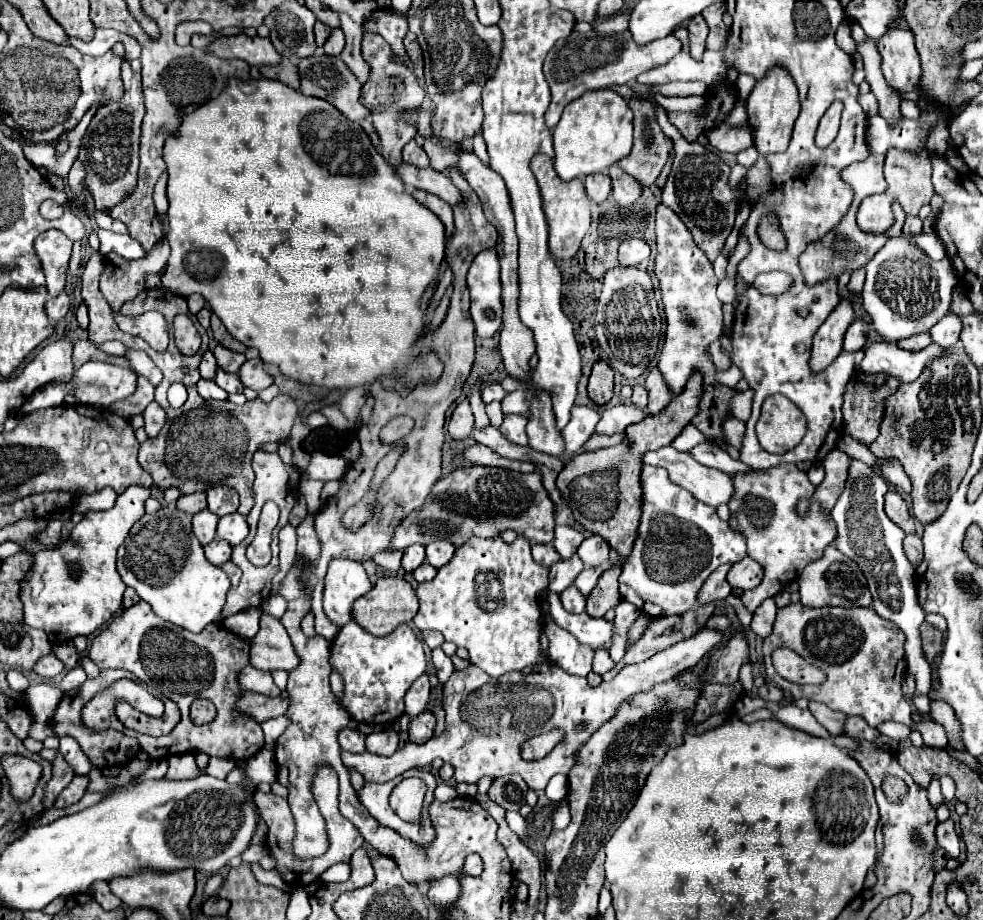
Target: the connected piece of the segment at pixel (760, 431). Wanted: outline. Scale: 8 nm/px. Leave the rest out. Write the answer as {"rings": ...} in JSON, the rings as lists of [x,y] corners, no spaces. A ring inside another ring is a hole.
{"rings":[[[772,395],[762,403],[762,413],[756,423],[756,435],[766,451],[782,455],[798,445],[804,433],[804,415],[784,395]]]}

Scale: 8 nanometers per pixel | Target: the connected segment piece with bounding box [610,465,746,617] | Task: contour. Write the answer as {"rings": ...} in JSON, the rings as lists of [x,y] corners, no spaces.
{"rings":[[[644,465],[642,487],[640,535],[632,555],[618,561],[620,555],[610,551],[610,565],[622,565],[620,595],[624,601],[634,603],[642,613],[652,617],[680,615],[698,605],[698,591],[716,567],[736,563],[746,555],[746,541],[744,535],[718,517],[716,509],[700,503],[684,487],[672,483],[666,469]]]}

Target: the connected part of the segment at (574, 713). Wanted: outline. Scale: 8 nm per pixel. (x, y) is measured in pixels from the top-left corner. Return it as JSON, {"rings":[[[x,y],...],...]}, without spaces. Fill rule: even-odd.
{"rings":[[[702,629],[700,633],[696,633],[694,637],[690,639],[684,639],[660,653],[656,653],[654,657],[650,657],[648,661],[640,663],[640,665],[628,665],[624,667],[612,681],[602,681],[598,687],[590,687],[586,677],[574,677],[574,675],[568,675],[566,671],[562,671],[558,665],[542,665],[542,667],[536,667],[528,673],[508,673],[506,679],[494,679],[494,677],[488,677],[480,667],[476,665],[468,665],[466,669],[462,671],[454,671],[450,681],[444,683],[444,711],[446,711],[446,729],[442,735],[438,737],[432,737],[428,739],[426,743],[422,745],[406,745],[406,747],[400,747],[394,755],[390,757],[382,757],[382,755],[372,755],[368,751],[364,753],[348,753],[348,751],[342,751],[342,763],[348,767],[348,769],[356,769],[364,781],[368,783],[386,783],[398,775],[402,775],[404,771],[412,769],[412,767],[424,767],[424,765],[430,765],[436,757],[440,757],[444,763],[450,763],[454,767],[454,781],[456,783],[478,783],[482,777],[492,777],[492,779],[498,779],[498,777],[504,777],[504,775],[510,775],[510,773],[518,773],[530,789],[534,791],[540,791],[548,785],[550,777],[556,775],[556,773],[568,773],[572,769],[572,763],[574,763],[574,753],[576,749],[604,723],[608,721],[616,707],[628,699],[630,695],[638,693],[638,691],[646,691],[646,689],[652,689],[656,683],[660,681],[666,681],[674,675],[678,675],[680,671],[688,669],[688,667],[694,667],[706,653],[710,653],[712,649],[716,649],[722,641],[722,633],[714,631],[714,629]],[[552,727],[562,727],[566,731],[566,741],[560,743],[560,747],[554,747],[552,753],[546,757],[546,759],[540,759],[540,761],[524,761],[520,757],[520,743],[524,743],[526,739],[534,737],[534,735],[540,735],[542,731],[550,731]]]}

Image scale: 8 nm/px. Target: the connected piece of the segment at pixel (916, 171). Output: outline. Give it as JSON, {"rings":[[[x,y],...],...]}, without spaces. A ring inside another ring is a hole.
{"rings":[[[888,151],[884,175],[892,197],[900,201],[906,215],[918,215],[920,207],[934,197],[930,157],[912,157],[910,153]]]}

